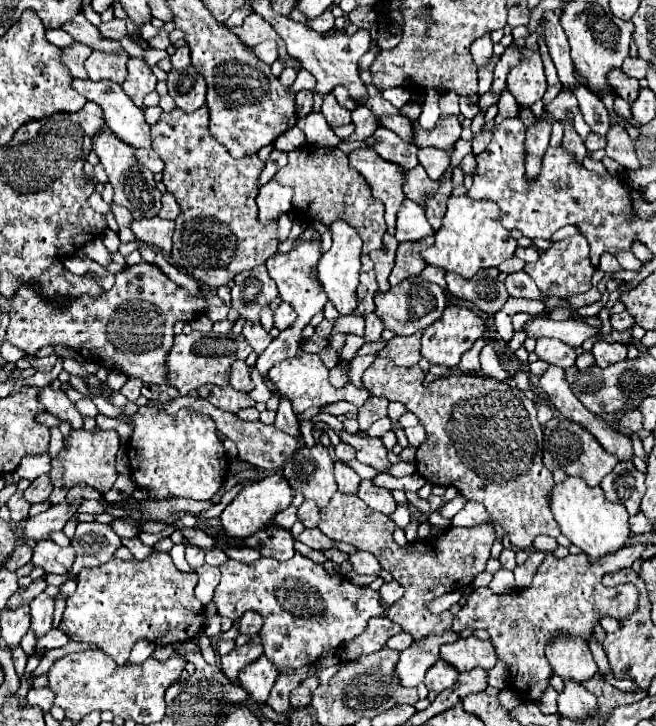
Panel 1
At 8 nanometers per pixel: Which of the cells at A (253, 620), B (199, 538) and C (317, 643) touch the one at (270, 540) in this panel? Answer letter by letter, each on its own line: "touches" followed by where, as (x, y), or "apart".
A: apart
B: apart
C: touches (278, 559)

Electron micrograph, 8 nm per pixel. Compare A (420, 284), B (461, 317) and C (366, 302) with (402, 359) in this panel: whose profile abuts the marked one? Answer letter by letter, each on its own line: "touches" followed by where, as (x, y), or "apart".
A: touches (408, 335)
B: touches (420, 343)
C: apart

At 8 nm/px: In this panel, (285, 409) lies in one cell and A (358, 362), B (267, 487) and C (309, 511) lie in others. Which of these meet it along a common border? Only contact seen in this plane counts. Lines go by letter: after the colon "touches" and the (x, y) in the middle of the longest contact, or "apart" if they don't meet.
A: apart
B: apart
C: apart

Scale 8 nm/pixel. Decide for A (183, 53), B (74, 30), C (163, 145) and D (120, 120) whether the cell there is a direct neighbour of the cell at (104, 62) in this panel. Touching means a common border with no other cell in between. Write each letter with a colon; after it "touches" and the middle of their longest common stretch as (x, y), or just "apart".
A: apart
B: touches (106, 51)
C: apart
D: touches (105, 79)

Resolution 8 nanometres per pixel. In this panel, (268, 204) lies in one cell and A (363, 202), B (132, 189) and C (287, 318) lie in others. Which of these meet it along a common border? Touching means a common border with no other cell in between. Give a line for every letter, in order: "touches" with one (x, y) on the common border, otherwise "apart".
A: touches (288, 186)
B: apart
C: apart

